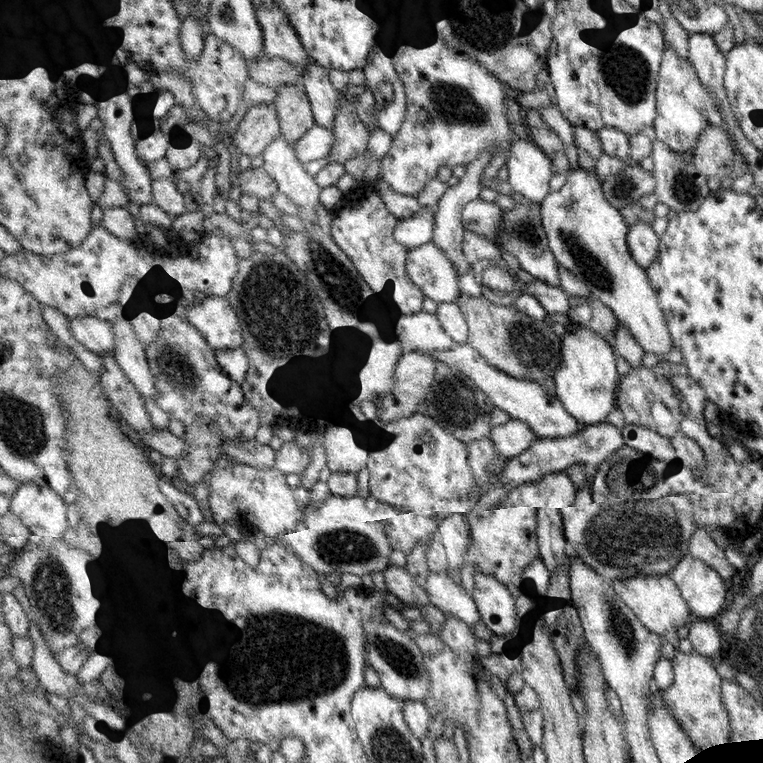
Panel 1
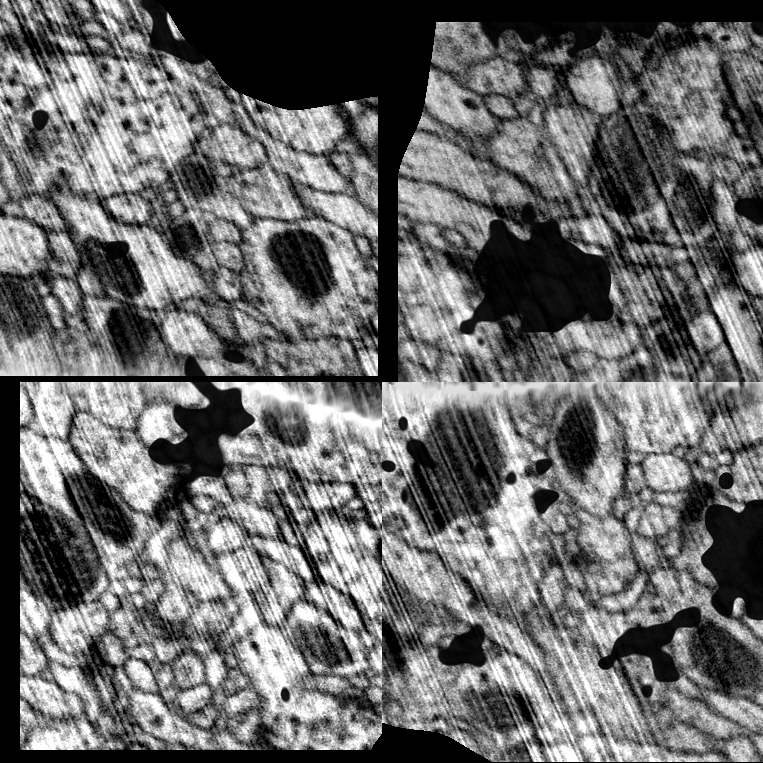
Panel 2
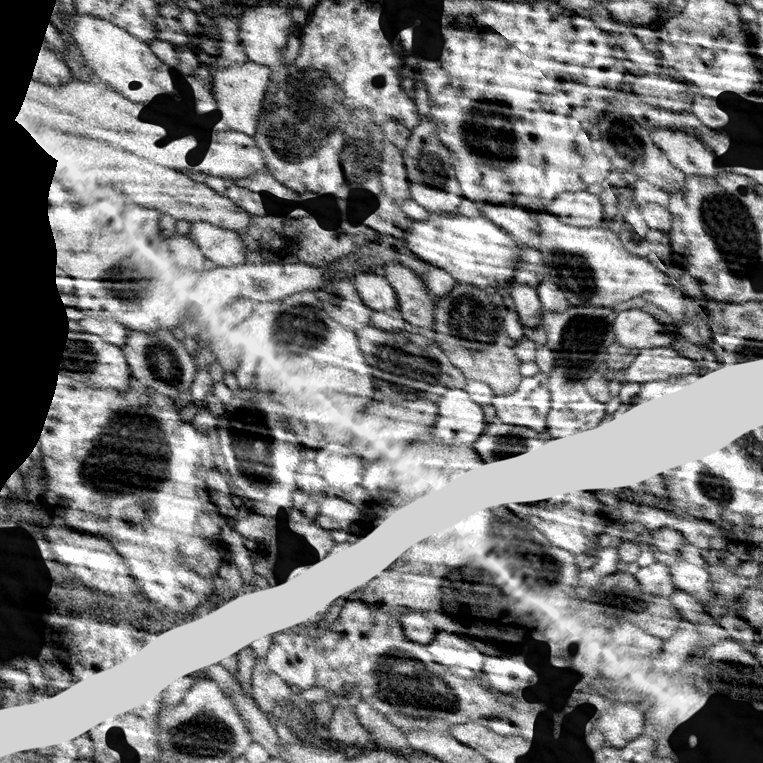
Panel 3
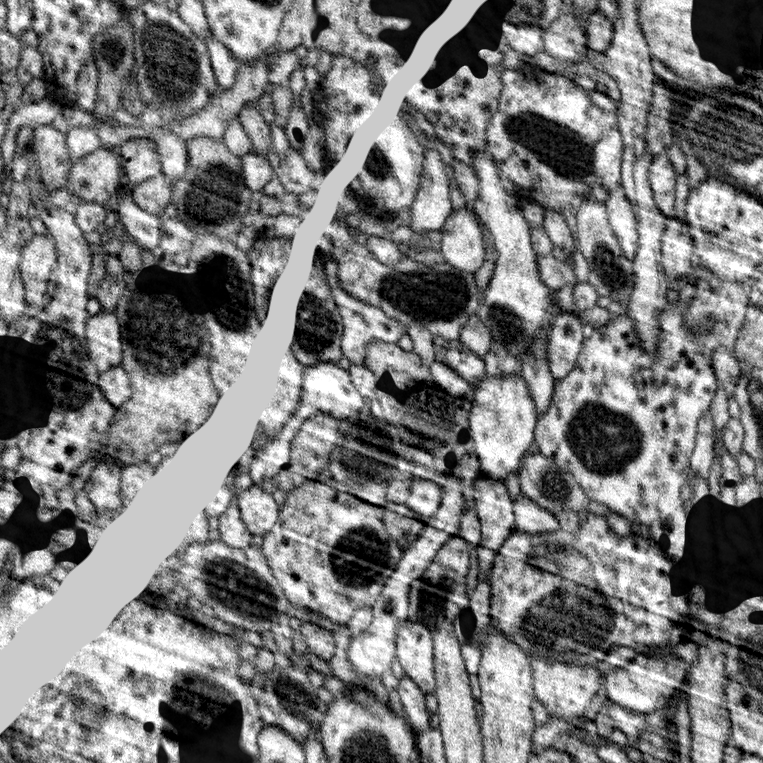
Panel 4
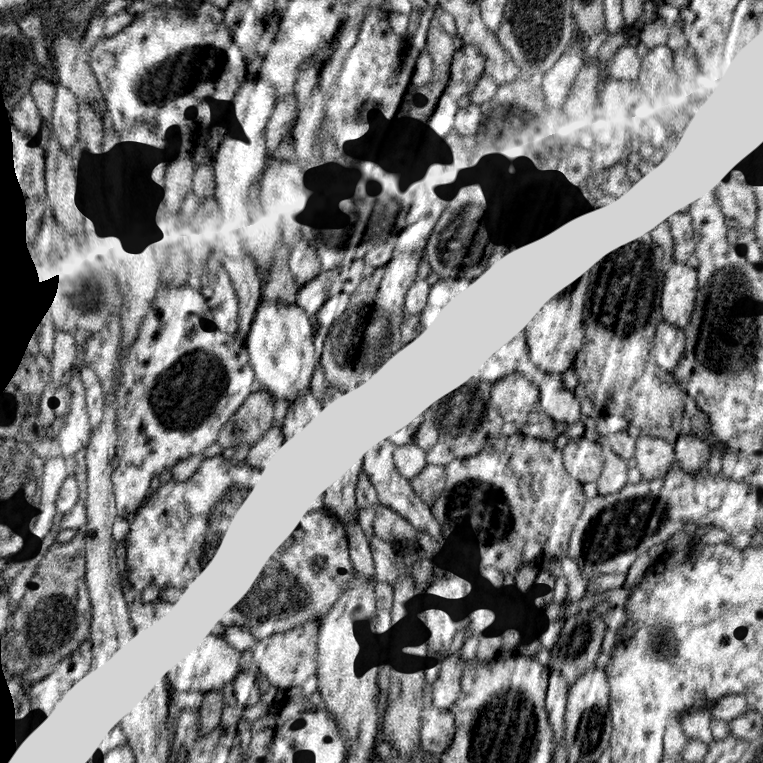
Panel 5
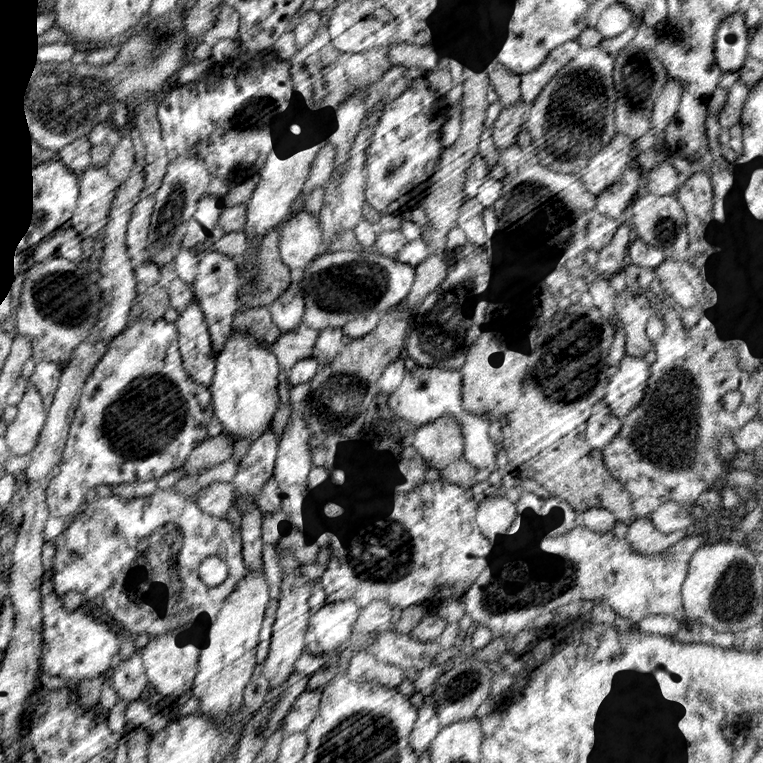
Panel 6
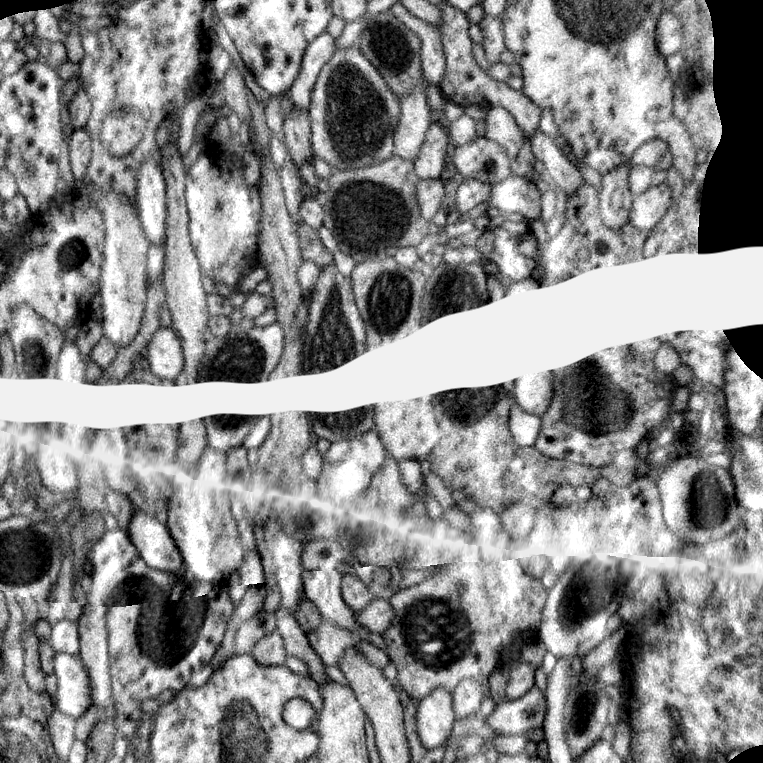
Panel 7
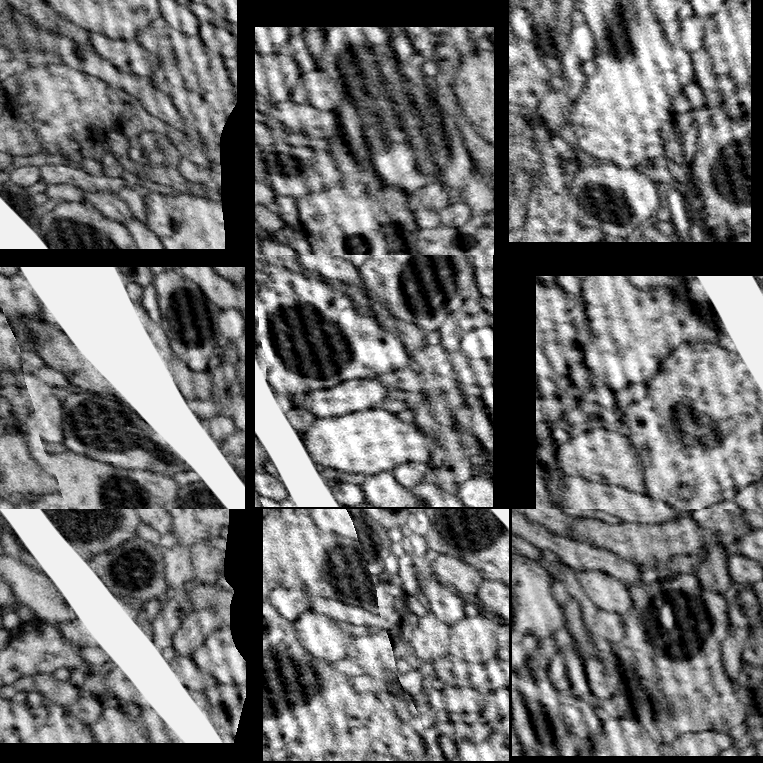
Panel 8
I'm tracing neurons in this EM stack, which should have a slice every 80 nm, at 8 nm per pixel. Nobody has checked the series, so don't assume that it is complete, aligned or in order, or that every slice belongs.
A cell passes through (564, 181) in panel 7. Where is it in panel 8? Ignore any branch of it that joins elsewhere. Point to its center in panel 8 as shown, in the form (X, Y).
(460, 700)

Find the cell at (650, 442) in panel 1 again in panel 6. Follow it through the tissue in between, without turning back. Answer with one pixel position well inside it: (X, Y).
(216, 499)

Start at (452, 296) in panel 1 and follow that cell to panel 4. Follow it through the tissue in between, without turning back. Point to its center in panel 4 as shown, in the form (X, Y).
(361, 324)

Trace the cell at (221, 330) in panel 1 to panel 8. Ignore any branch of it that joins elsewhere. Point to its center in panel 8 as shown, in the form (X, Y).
(322, 637)

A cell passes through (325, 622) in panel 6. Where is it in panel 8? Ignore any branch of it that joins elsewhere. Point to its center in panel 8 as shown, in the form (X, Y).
(606, 594)

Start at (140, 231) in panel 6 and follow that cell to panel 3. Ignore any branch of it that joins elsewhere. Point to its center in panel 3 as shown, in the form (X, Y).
(693, 159)

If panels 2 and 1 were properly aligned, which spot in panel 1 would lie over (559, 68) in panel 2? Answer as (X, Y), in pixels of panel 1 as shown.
(716, 626)

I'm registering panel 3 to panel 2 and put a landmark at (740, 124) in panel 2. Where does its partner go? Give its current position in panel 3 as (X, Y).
(407, 81)

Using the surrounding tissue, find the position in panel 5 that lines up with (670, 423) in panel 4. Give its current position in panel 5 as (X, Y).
(123, 386)

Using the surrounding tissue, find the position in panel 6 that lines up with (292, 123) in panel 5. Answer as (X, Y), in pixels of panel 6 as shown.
(322, 173)

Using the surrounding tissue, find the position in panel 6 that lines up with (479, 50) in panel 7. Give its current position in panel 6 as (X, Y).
(715, 111)

